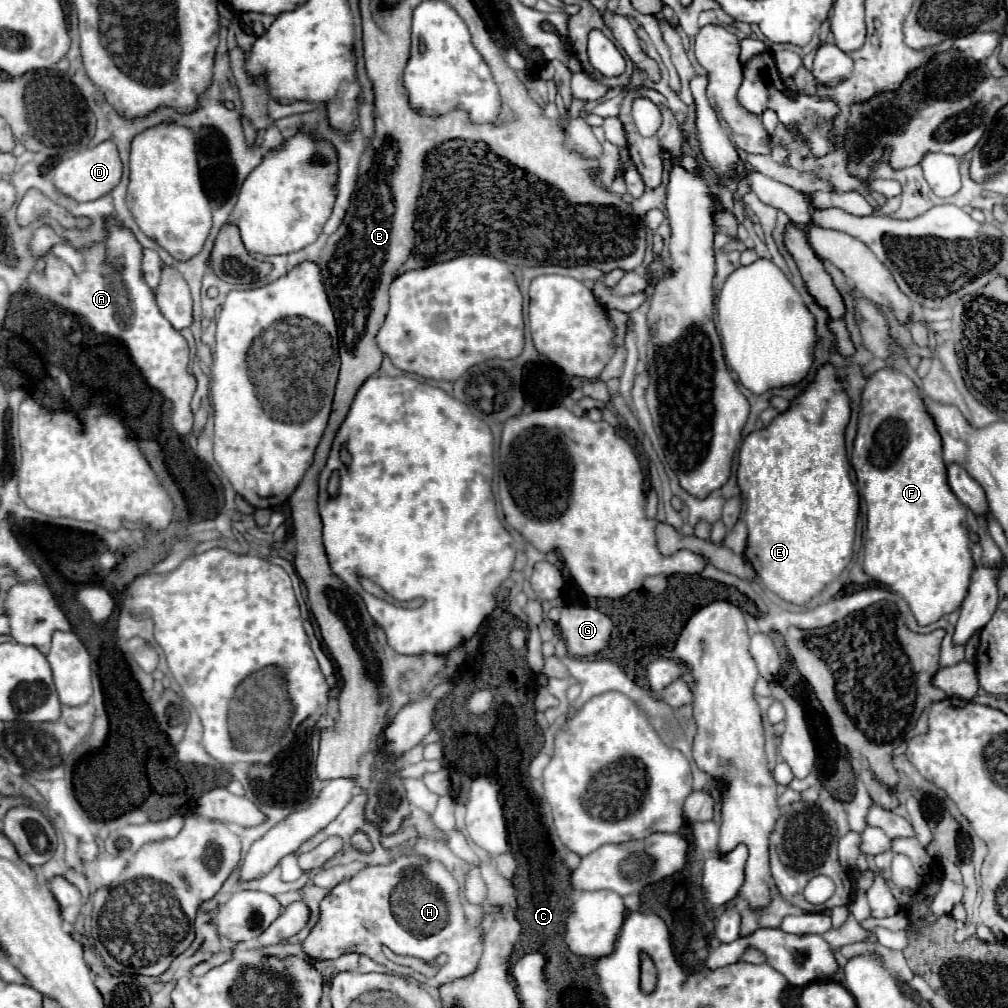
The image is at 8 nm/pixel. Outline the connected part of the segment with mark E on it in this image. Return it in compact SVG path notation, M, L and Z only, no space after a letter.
M822 364L814 380L798 394L790 408L778 414L758 434L748 434L738 452L738 488L744 498L744 522L748 526L746 558L768 590L792 604L806 604L826 584L836 580L852 558L858 518L858 492L850 482L846 456L846 426L852 406L834 364Z

